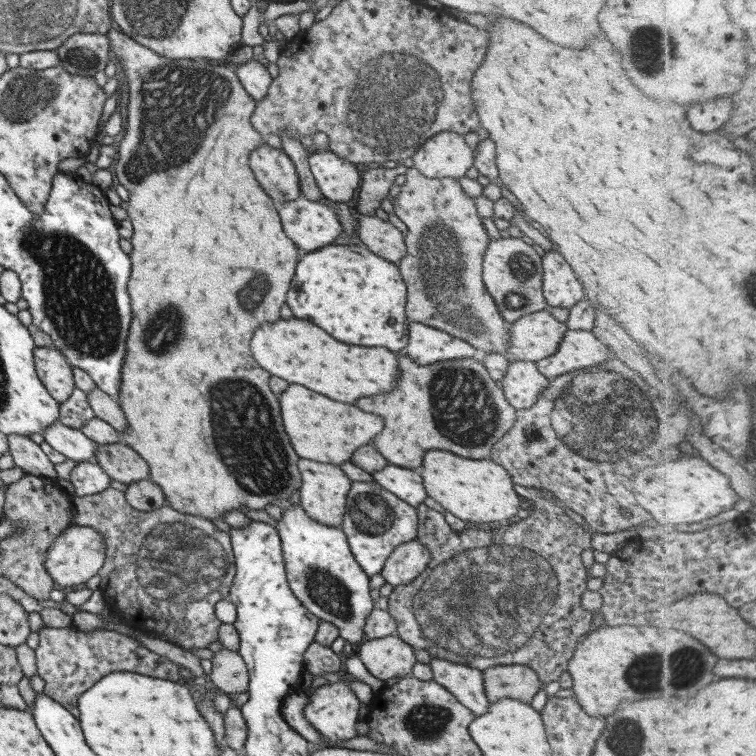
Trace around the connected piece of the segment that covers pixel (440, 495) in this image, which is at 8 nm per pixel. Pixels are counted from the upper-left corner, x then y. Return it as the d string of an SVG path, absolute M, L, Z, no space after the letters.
M427 450L417 470L427 496L462 521L493 522L498 526L507 523L511 516L517 514L517 509L524 505L512 488L512 478L506 474L503 466L490 458L473 460L443 450Z

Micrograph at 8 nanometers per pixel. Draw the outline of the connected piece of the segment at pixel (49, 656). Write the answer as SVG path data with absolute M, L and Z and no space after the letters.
M44 626L38 632L38 644L34 650L35 672L43 679L42 694L61 704L77 719L77 698L101 677L119 672L135 672L153 678L165 678L166 681L181 680L181 666L171 662L164 656L159 656L135 639L110 630L93 630L79 632L73 626L65 628L49 628Z

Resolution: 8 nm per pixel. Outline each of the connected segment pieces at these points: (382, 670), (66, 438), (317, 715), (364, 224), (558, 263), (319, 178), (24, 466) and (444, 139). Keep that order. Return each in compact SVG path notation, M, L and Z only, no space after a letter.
M397 634L367 640L355 648L354 653L371 676L385 682L389 678L410 676L415 664L414 649Z
M57 421L47 426L40 435L45 444L63 455L65 459L75 462L94 461L94 451L97 444L86 438L79 430L64 426Z
M339 679L315 689L303 708L306 720L326 741L341 741L357 736L355 722L359 700L345 680Z
M360 215L355 233L367 249L389 262L396 263L406 253L401 232L375 215Z
M549 250L540 257L542 266L542 294L548 306L570 309L583 299L578 278L569 270L557 250Z
M329 150L310 152L308 167L321 195L333 203L346 203L359 186L360 168Z
M8 434L6 453L13 459L13 464L25 474L43 478L55 478L53 464L43 454L37 444L26 436Z
M443 131L429 137L410 156L413 168L427 178L459 178L473 163L473 153L463 135Z

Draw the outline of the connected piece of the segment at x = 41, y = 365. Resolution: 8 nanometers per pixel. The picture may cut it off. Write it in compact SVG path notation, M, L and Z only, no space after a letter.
M53 346L33 349L33 364L41 386L59 404L74 389L72 370L65 359Z

